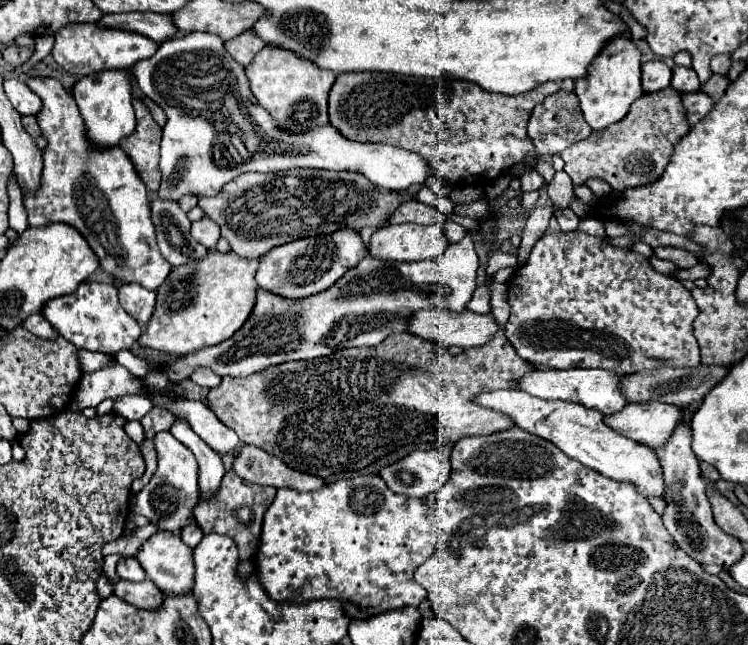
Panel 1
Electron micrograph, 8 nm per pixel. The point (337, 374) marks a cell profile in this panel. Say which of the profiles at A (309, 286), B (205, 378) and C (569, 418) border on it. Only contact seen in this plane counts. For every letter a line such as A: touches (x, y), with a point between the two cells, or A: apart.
A: apart
B: touches (217, 385)
C: touches (494, 408)

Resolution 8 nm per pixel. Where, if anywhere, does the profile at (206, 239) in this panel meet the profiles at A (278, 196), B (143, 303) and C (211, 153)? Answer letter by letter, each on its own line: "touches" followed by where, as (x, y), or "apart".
A: touches (215, 222)
B: apart
C: apart

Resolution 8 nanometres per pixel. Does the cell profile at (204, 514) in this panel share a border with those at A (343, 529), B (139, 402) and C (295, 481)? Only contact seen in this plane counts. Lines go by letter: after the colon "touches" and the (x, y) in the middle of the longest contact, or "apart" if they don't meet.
A: touches (262, 524)
B: apart
C: touches (253, 483)

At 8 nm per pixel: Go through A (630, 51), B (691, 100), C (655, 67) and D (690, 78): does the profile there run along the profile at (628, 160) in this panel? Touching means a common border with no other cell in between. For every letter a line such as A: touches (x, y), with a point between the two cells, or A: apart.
A: touches (622, 118)
B: touches (685, 110)
C: touches (657, 90)
D: touches (676, 89)

